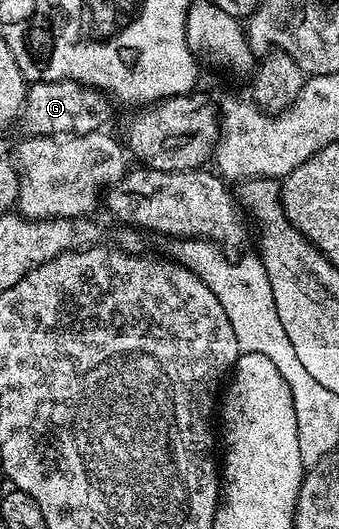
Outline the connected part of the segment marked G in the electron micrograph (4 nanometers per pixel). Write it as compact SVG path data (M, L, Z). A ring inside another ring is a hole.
M60 80L59 82L31 82L26 91L26 103L22 105L20 123L30 136L52 138L68 134L91 134L105 127L105 122L110 118L111 99L103 91L95 86L82 86L72 80Z

